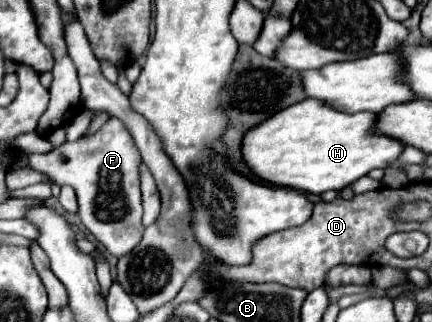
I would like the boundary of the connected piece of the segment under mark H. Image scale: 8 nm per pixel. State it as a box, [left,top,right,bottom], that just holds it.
[241,98,405,194]

